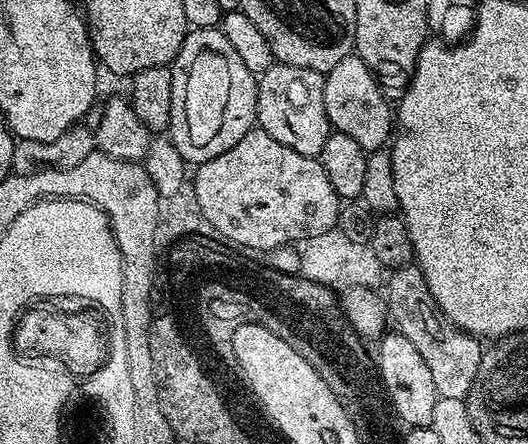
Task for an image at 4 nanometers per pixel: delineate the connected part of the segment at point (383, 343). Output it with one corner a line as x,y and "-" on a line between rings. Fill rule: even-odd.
398,332
385,333
379,339
378,345
380,347
374,350
375,367
397,419
408,428
431,427
438,395
434,388
434,379
430,377
430,368
426,368
426,360
422,360
418,348
414,348
414,344
410,344
410,340
406,340
406,336

